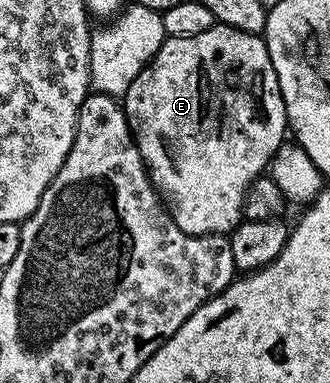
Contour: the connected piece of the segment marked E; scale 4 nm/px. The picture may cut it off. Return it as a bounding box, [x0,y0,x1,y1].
[122,24,289,235]

